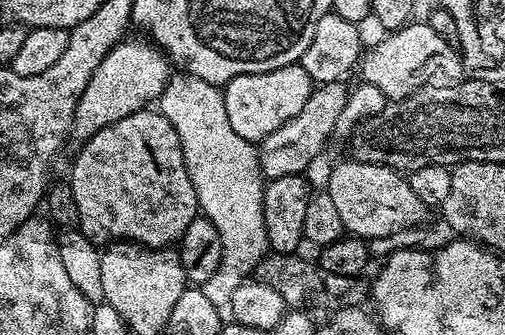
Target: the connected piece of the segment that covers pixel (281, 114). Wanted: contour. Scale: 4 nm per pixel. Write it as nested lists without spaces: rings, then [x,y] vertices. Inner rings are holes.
[[[297,62],[290,66],[282,66],[278,70],[235,76],[230,83],[223,85],[222,91],[230,124],[234,126],[236,133],[247,140],[262,142],[267,136],[274,134],[288,120],[293,120],[304,109],[306,102],[311,98],[314,91],[314,81],[308,76],[303,66]]]

